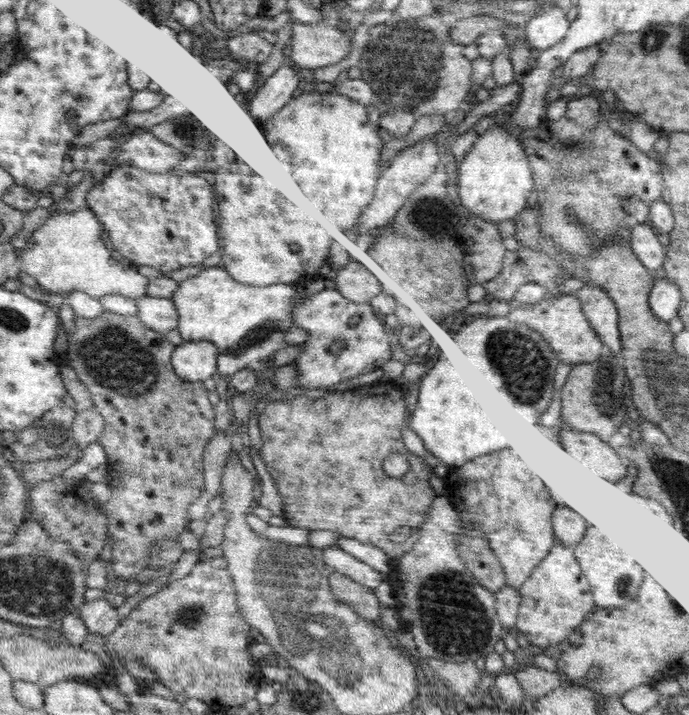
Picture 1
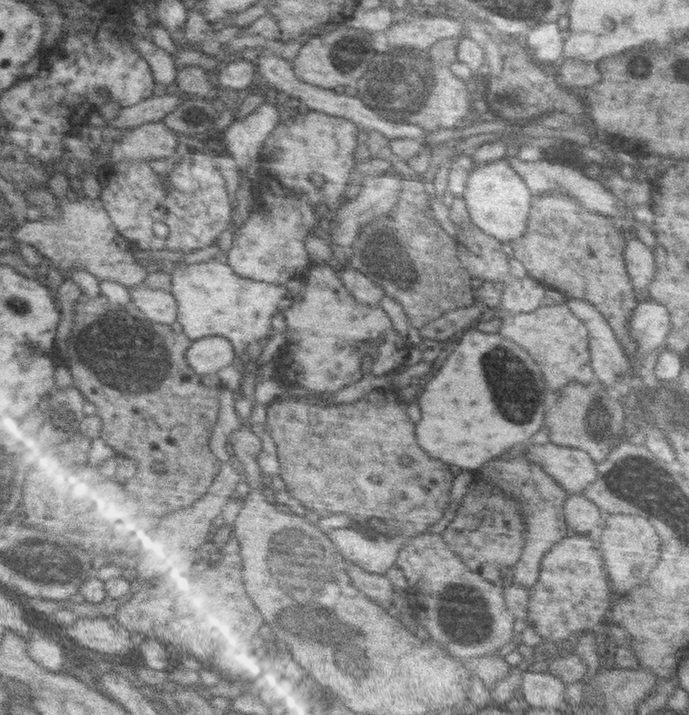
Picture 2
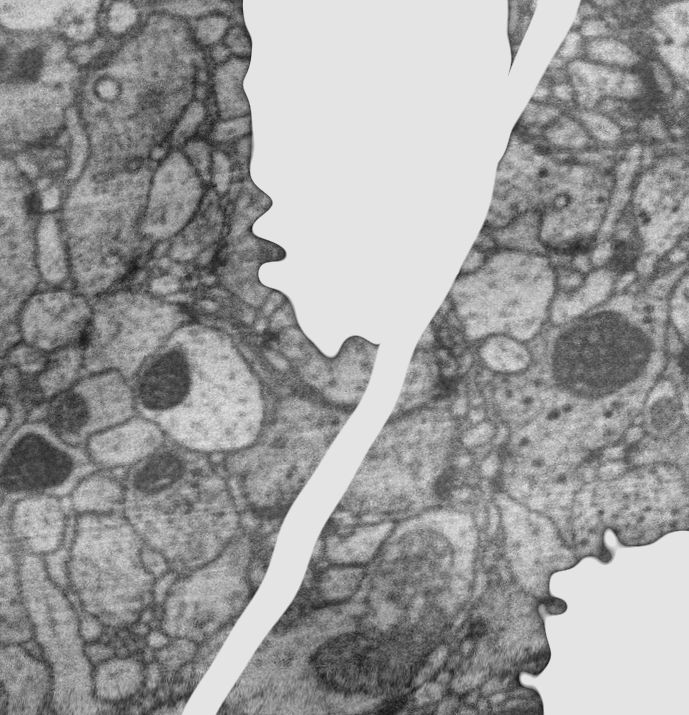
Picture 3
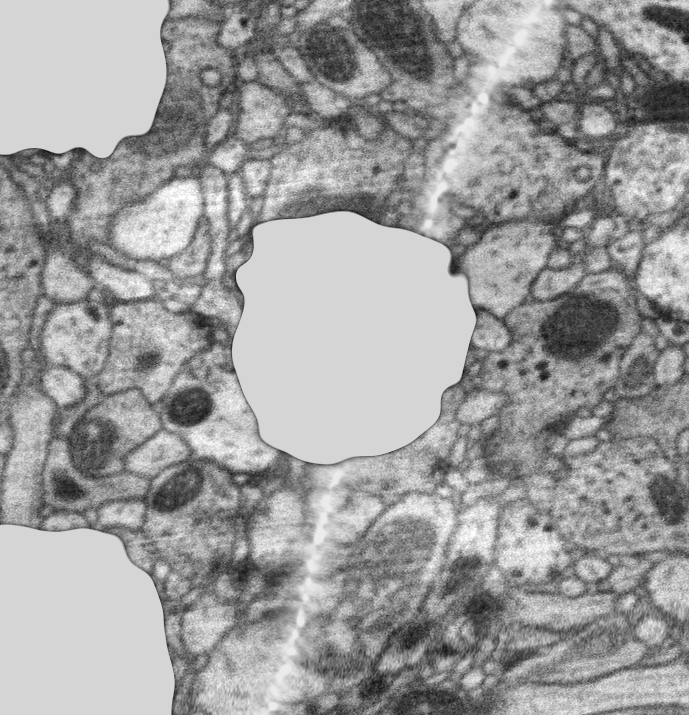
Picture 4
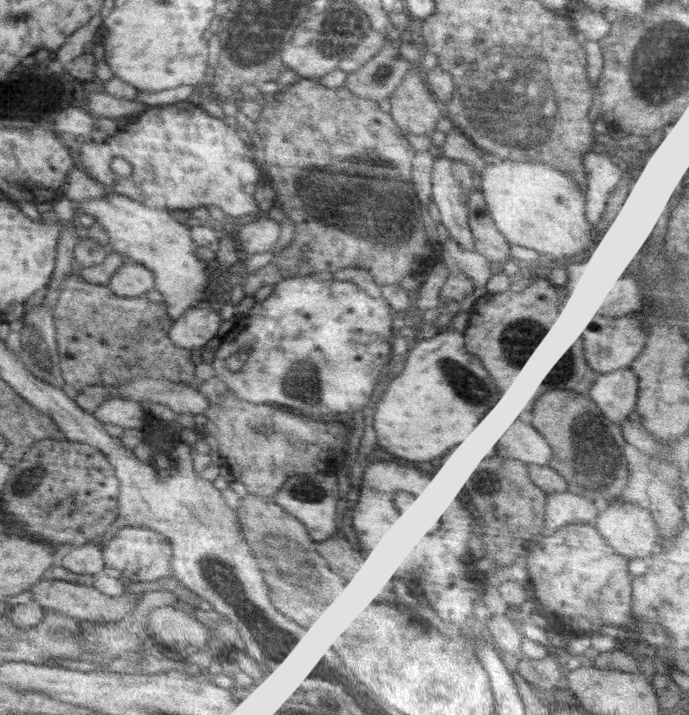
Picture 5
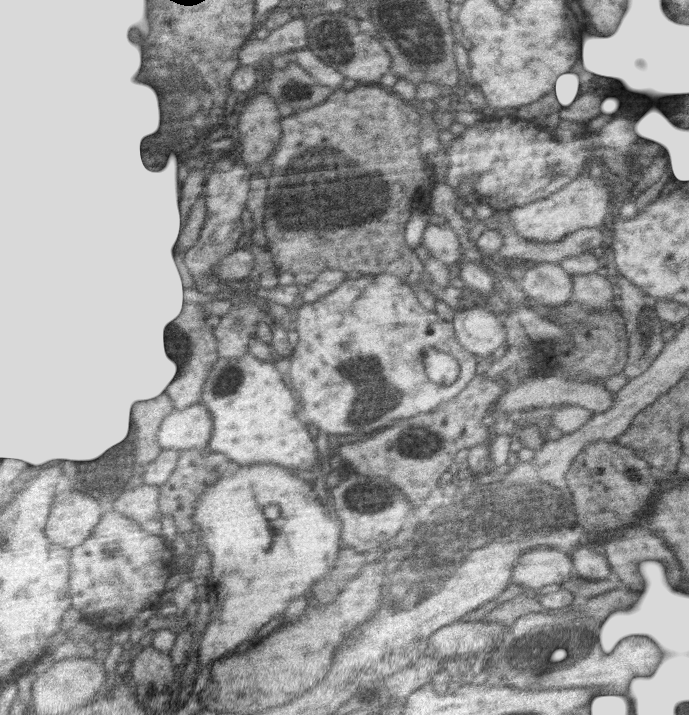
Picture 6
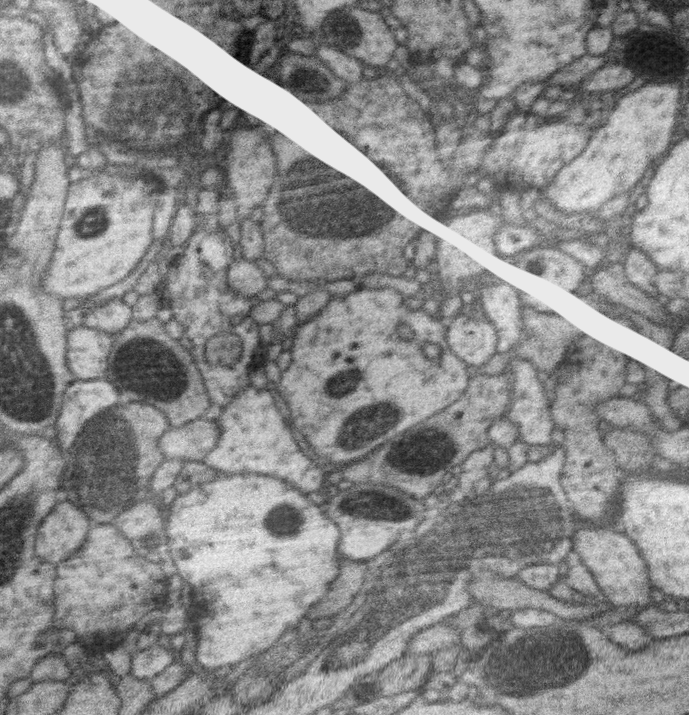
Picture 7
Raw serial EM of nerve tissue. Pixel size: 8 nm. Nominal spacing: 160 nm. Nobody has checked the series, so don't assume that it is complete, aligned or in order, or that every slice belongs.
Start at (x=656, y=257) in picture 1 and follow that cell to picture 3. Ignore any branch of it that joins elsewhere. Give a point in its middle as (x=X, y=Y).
(x=54, y=261)

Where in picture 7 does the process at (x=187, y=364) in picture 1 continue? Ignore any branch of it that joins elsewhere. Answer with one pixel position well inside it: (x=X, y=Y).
(x=476, y=341)

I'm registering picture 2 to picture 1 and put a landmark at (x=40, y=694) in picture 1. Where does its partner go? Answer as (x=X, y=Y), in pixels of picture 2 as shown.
(x=60, y=665)

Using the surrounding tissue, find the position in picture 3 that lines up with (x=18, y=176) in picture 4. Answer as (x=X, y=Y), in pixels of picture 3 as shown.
(x=14, y=164)

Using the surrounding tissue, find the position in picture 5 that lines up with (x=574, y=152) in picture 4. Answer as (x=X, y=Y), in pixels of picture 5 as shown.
(x=107, y=152)

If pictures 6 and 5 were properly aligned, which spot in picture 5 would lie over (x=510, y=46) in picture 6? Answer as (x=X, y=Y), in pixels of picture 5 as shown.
(x=165, y=36)

